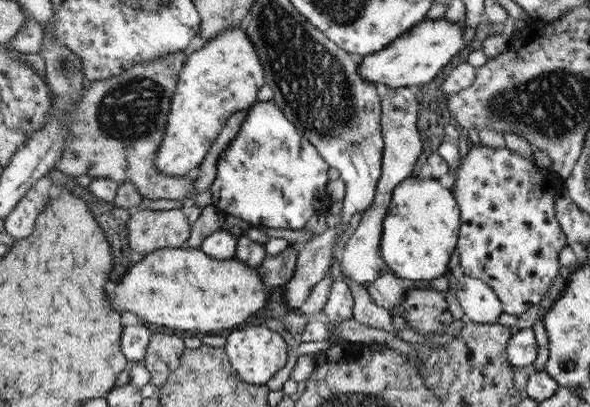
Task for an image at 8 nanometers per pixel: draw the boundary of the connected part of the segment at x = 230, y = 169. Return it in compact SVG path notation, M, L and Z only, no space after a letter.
M273 100L253 105L237 135L220 155L216 177L210 186L212 203L218 211L250 223L253 230L259 226L269 229L301 229L325 205L329 163Z

